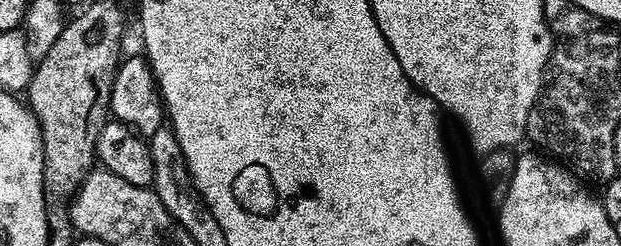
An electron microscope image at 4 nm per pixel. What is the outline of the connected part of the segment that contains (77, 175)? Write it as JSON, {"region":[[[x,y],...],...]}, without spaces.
{"region":[[[56,37],[52,49],[48,49],[48,53],[41,56],[33,68],[33,75],[24,95],[42,134],[42,158],[46,184],[46,223],[52,229],[58,224],[58,219],[62,219],[65,223],[70,222],[68,204],[72,194],[83,177],[91,170],[92,127],[90,131],[90,110],[98,103],[98,90],[101,87],[102,90],[109,88],[110,84],[114,82],[114,72],[113,69],[98,69],[98,45],[92,45],[92,41],[78,41],[78,39],[62,39],[60,37]]]}

